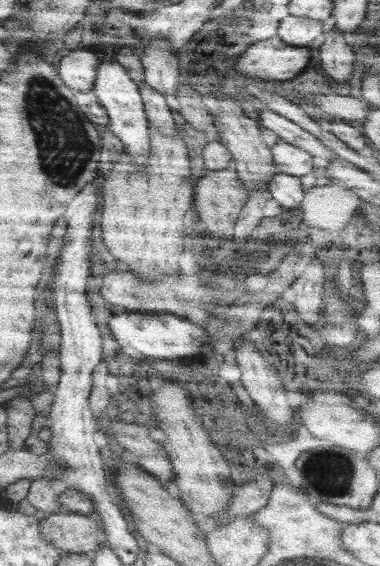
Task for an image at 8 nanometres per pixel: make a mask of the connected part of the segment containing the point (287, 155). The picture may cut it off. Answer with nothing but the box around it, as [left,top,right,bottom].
[271,140,314,178]

